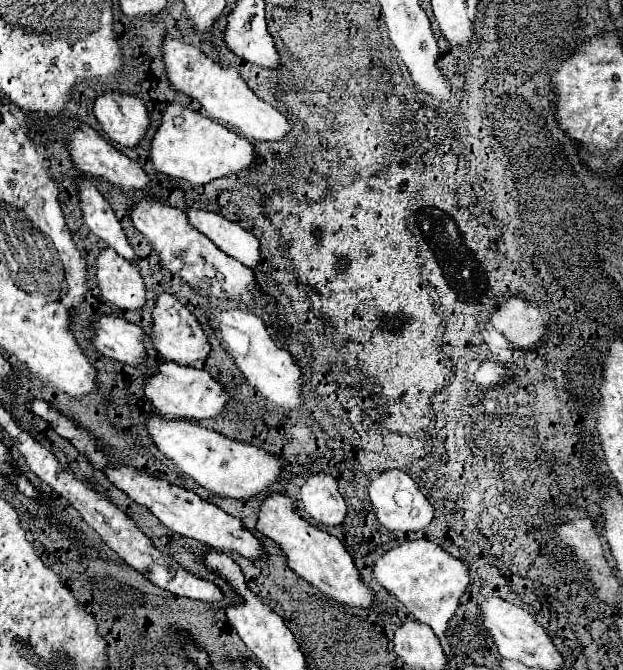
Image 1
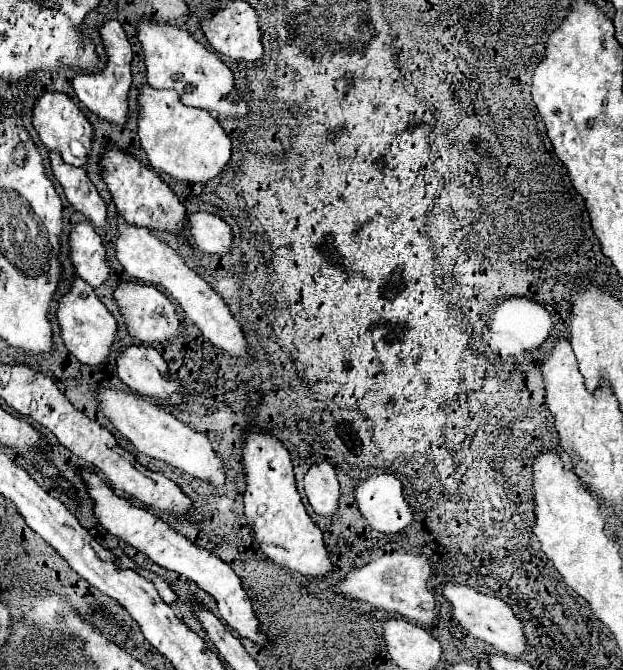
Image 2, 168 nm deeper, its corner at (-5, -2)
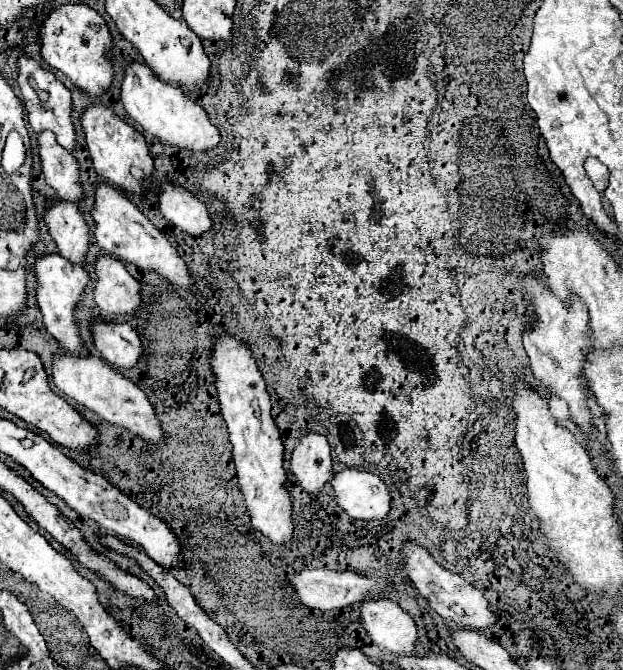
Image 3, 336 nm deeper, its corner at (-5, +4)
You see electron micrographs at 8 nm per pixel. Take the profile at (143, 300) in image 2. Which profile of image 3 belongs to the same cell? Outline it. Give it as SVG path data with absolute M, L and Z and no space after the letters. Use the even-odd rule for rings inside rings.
M102 255L94 261L94 301L110 317L134 313L140 307L140 283L124 269L122 261Z

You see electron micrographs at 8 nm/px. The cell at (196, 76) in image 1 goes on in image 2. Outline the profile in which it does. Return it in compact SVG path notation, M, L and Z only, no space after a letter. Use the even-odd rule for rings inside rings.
M152 21L138 23L138 39L146 55L146 79L154 89L174 89L180 101L190 107L214 111L228 119L242 119L250 113L250 105L238 99L234 73L224 65L224 61L198 43L188 31L168 25L156 25Z

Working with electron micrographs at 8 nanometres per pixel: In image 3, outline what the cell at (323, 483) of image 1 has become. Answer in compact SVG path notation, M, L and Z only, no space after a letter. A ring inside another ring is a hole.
M314 431L302 435L290 457L290 471L302 489L318 493L334 475L326 437Z

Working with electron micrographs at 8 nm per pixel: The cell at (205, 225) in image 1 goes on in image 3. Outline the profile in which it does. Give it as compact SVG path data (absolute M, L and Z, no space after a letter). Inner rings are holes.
M164 181L158 193L158 207L164 219L190 235L202 235L212 227L206 205L184 187Z

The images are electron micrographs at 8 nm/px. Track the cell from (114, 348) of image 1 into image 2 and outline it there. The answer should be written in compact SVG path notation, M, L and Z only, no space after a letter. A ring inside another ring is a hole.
M76 279L70 291L60 299L58 305L58 323L62 329L62 339L68 351L86 365L100 365L110 355L112 343L116 341L118 333L118 319L100 303L100 299L94 295L94 289L84 283L82 279Z

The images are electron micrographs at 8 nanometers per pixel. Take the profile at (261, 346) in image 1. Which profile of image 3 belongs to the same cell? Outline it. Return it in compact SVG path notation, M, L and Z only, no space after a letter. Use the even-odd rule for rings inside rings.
M94 183L94 207L90 215L94 219L96 243L110 255L134 263L142 269L154 269L176 287L192 289L194 281L188 273L186 263L180 259L180 255L168 243L168 239L142 215L142 211L126 195L122 195L108 183Z

